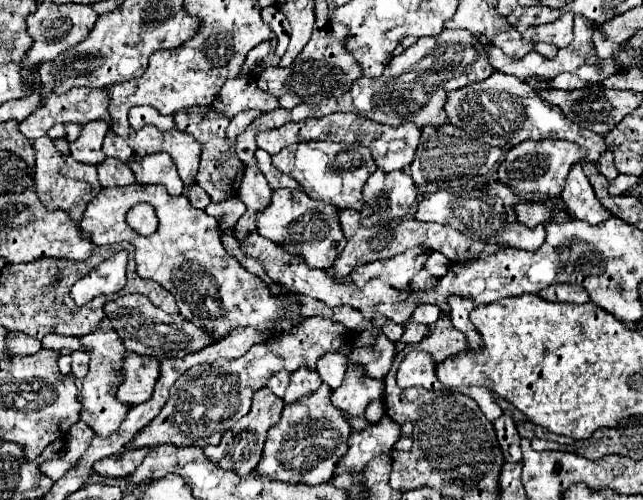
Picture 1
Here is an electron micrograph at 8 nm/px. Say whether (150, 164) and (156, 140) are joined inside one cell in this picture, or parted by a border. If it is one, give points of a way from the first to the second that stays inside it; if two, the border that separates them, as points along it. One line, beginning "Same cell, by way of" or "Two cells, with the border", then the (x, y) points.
Two cells, with the border (126, 162), (134, 158), (151, 155), (151, 153), (168, 153), (177, 166), (181, 181), (186, 186)

